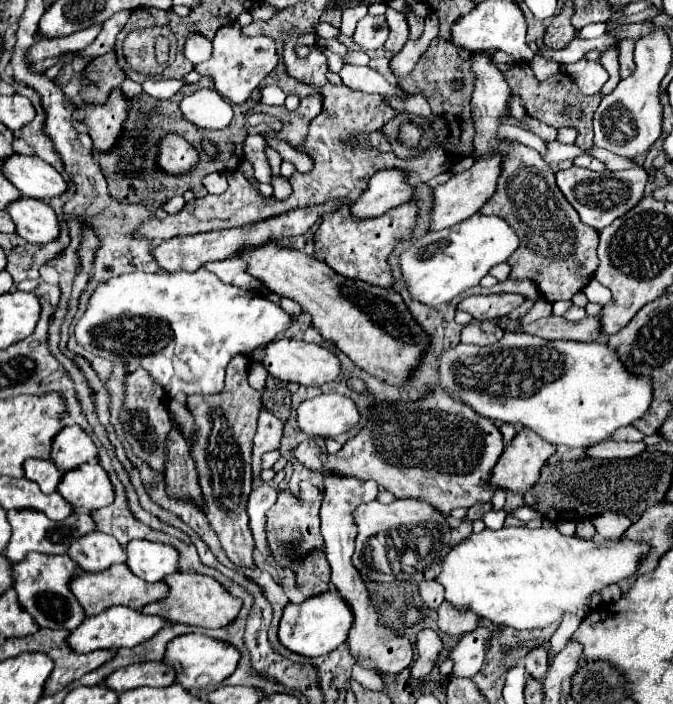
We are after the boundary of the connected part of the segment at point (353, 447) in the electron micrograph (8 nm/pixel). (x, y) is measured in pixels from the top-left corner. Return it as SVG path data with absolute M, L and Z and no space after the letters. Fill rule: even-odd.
M436 385L418 401L382 401L368 407L368 411L368 423L338 453L318 453L316 443L306 439L292 449L292 455L320 475L334 473L364 481L372 479L400 499L424 499L442 513L492 501L494 491L488 487L488 475L504 451L502 433L494 421L476 415L468 405L452 399Z

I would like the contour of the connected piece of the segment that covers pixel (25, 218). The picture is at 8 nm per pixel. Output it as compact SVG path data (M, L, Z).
M18 197L8 205L8 215L16 225L16 233L30 243L44 245L58 235L58 219L52 207L40 199Z

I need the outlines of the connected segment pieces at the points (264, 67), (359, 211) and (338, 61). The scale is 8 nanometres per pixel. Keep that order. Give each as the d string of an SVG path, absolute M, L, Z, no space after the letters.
M235 22L220 27L214 37L214 53L208 61L194 65L200 75L208 75L214 79L216 91L230 103L244 103L254 87L276 67L278 55L274 53L274 41L270 37L246 37L242 35L242 27Z
M388 169L378 171L372 179L364 195L360 195L350 205L352 219L372 219L378 215L384 215L388 209L394 209L412 197L412 187L406 185L404 171Z
M314 45L316 49L320 49L324 55L326 55L326 59L328 59L328 69L330 71L340 71L342 69L342 57L338 57L338 53L332 53L332 51L328 51L326 47L318 47L318 45Z

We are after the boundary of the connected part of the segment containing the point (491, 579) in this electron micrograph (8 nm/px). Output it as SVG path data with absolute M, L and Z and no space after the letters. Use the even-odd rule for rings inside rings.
M502 527L498 531L484 529L482 533L472 533L456 547L448 551L442 559L442 571L436 575L436 581L446 589L444 601L456 609L472 611L478 617L484 617L502 627L514 629L542 629L558 621L566 613L576 613L586 617L590 611L588 599L592 593L600 591L610 583L632 577L640 559L650 551L646 543L634 543L626 539L606 541L606 539L578 539L566 537L556 527L552 529L526 529L526 527Z

